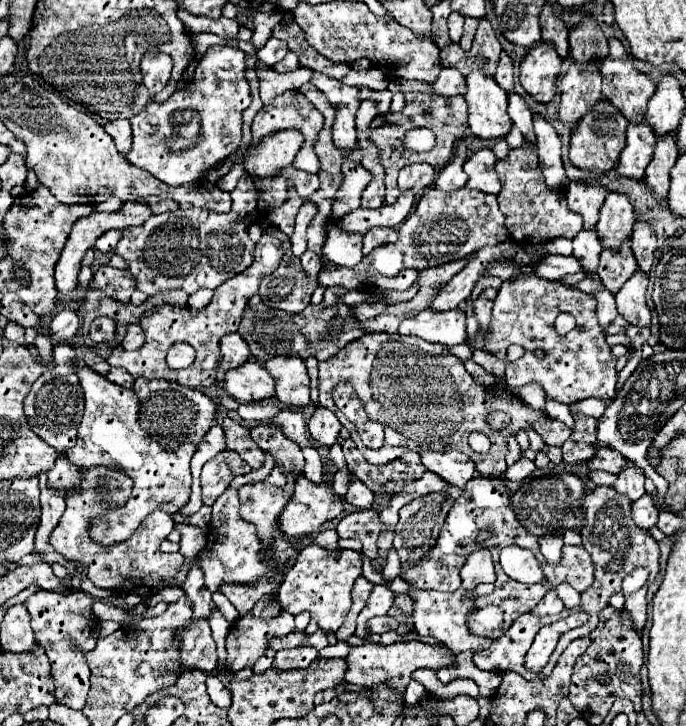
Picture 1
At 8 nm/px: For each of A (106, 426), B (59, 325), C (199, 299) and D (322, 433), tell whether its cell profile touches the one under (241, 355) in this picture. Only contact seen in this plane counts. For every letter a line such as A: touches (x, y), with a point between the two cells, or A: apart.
A: apart
B: apart
C: apart
D: apart

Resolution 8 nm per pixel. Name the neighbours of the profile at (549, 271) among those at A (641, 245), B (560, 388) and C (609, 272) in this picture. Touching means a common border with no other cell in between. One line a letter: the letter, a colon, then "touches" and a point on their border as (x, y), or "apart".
A: apart
B: touches (542, 277)
C: apart

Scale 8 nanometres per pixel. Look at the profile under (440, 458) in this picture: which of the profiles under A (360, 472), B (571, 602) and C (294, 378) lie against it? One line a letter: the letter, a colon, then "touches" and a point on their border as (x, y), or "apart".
A: touches (423, 463)
B: apart
C: apart

